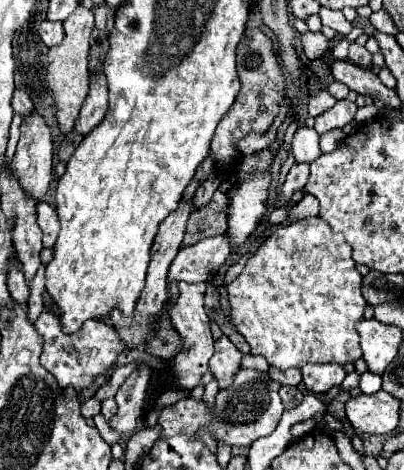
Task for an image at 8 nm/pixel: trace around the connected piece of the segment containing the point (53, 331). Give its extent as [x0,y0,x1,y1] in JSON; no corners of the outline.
[35,311,127,391]

